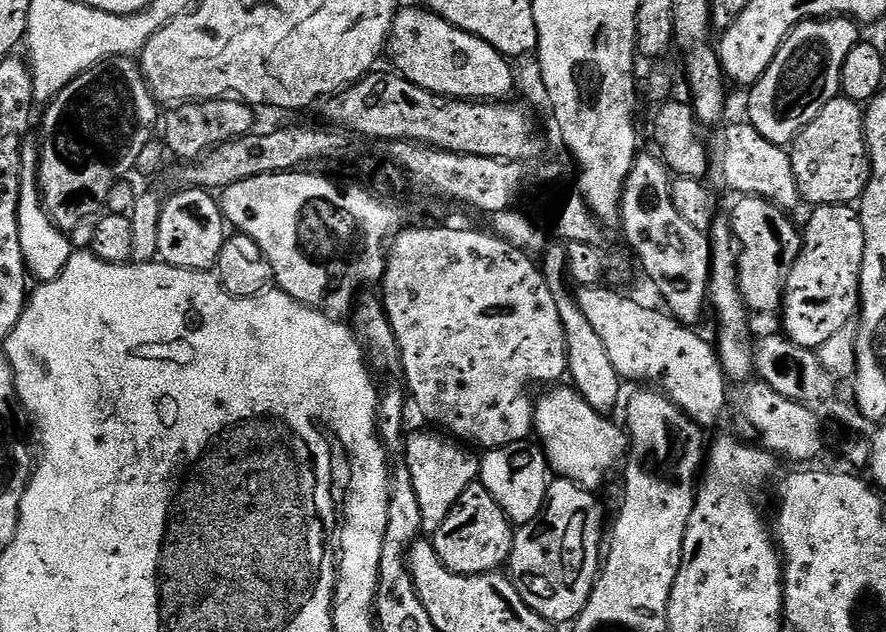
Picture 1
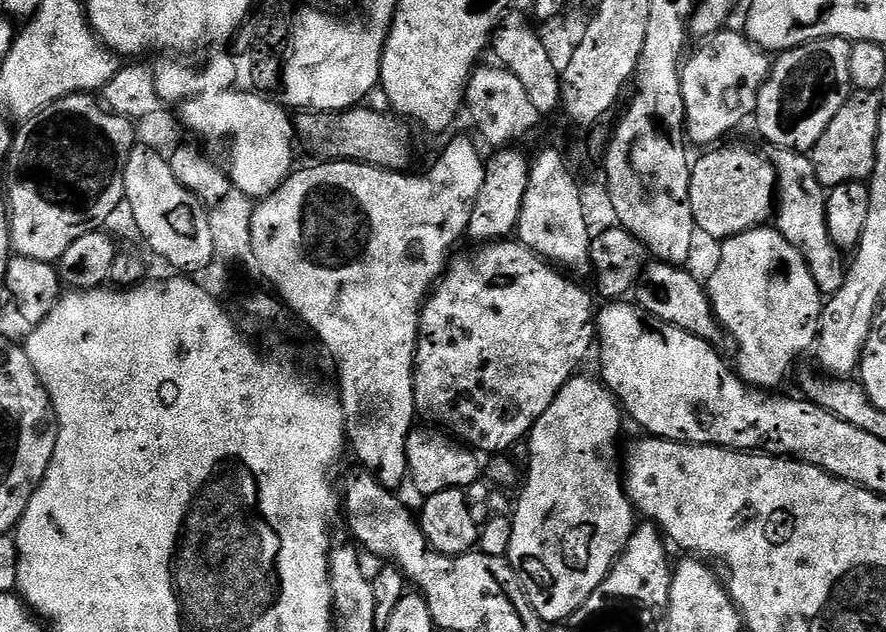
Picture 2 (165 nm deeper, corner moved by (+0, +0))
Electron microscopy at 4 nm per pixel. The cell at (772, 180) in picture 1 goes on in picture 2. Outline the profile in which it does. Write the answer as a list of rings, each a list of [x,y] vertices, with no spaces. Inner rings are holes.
[[[776,148],[770,156],[773,171],[776,172],[776,198],[774,201],[774,227],[776,231],[802,254],[808,263],[814,282],[818,282],[821,294],[836,292],[844,281],[846,260],[843,260],[841,249],[836,247],[828,234],[824,217],[826,189],[818,182],[812,165],[811,155],[795,152],[793,148]]]

